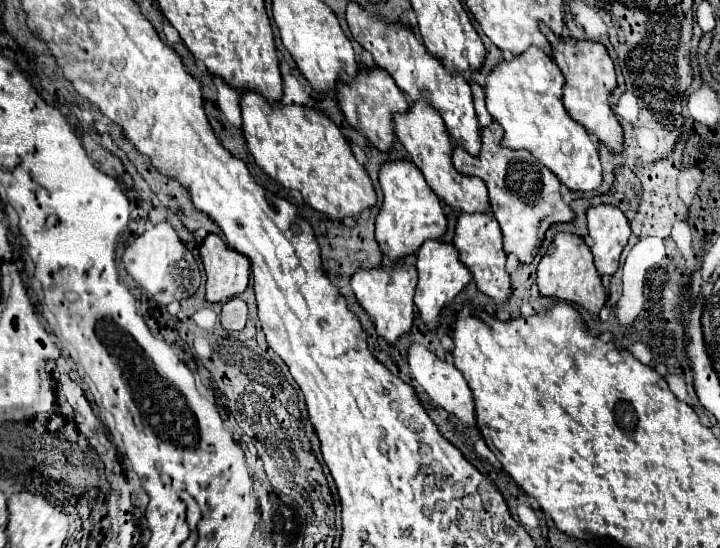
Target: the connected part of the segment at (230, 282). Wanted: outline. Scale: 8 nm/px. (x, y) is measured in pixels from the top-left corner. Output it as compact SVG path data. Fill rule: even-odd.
M209 234L201 242L199 254L207 274L207 302L227 302L247 288L251 262L231 250L221 236Z

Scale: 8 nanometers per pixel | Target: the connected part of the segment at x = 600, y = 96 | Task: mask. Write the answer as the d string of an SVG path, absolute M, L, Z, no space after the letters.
M543 26L541 32L551 42L553 58L555 58L557 66L561 68L561 72L565 76L565 86L563 86L565 110L569 112L569 116L573 120L583 124L589 132L593 132L611 150L621 152L623 150L621 124L617 122L617 118L615 118L615 114L611 112L611 106L609 106L609 94L617 86L617 80L615 80L615 68L613 68L613 62L607 54L607 48L603 44L591 42L591 40L561 38L561 36L553 34L547 26Z

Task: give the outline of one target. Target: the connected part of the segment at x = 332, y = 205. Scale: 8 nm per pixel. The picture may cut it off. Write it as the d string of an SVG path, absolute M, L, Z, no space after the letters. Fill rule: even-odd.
M245 90L241 94L241 116L243 136L255 164L285 188L299 190L311 208L331 220L343 220L345 216L355 216L377 202L365 166L357 162L341 130L321 110L269 102L265 96Z

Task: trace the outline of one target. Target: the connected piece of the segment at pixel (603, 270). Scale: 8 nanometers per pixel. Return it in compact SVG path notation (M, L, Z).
M599 204L587 210L587 228L593 238L591 252L595 256L597 272L601 276L613 276L619 266L619 256L631 236L629 220L617 206Z

